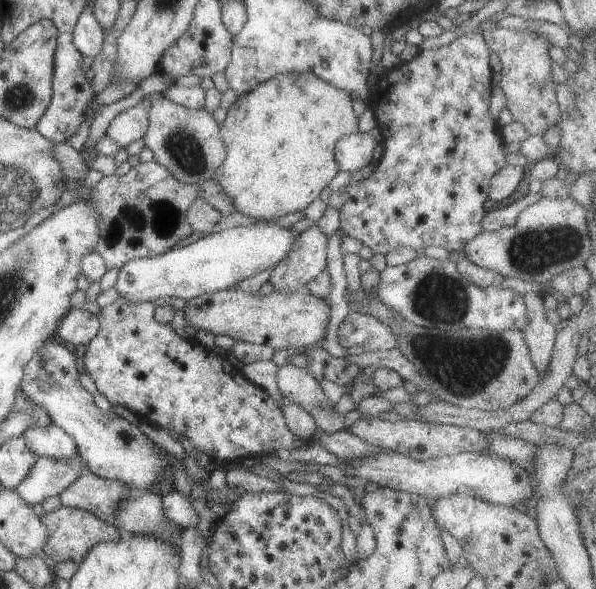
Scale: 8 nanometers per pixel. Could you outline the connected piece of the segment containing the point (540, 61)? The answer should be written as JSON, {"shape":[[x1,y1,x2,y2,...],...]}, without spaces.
{"shape":[[511,27,486,30,483,37,491,52,498,54,501,60,502,80,498,85,504,92,504,98,507,98,512,118,525,126,529,135,544,135,546,130,558,122,561,115,556,101,556,84,550,69,552,60,548,55,548,49,552,45,536,33,522,32]]}

